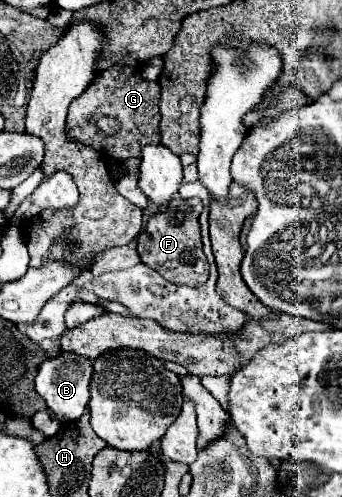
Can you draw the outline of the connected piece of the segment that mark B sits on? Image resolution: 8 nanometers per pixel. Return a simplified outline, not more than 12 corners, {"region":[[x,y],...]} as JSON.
{"region":[[46,357],[36,391],[62,421],[84,413],[92,359]]}

